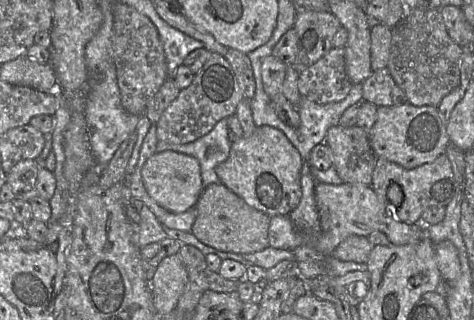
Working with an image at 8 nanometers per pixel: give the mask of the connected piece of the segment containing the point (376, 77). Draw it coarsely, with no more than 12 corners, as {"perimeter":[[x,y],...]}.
{"perimeter":[[387,67],[362,83],[363,101],[377,107],[407,103]]}

